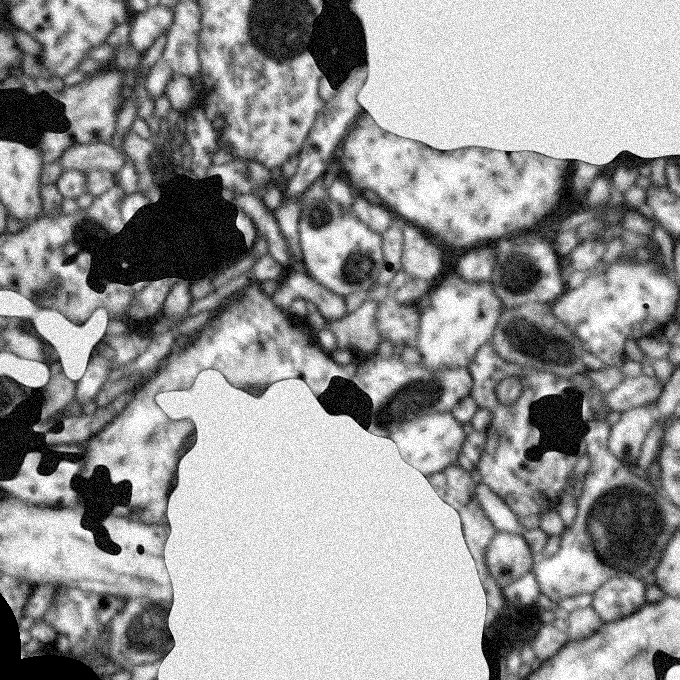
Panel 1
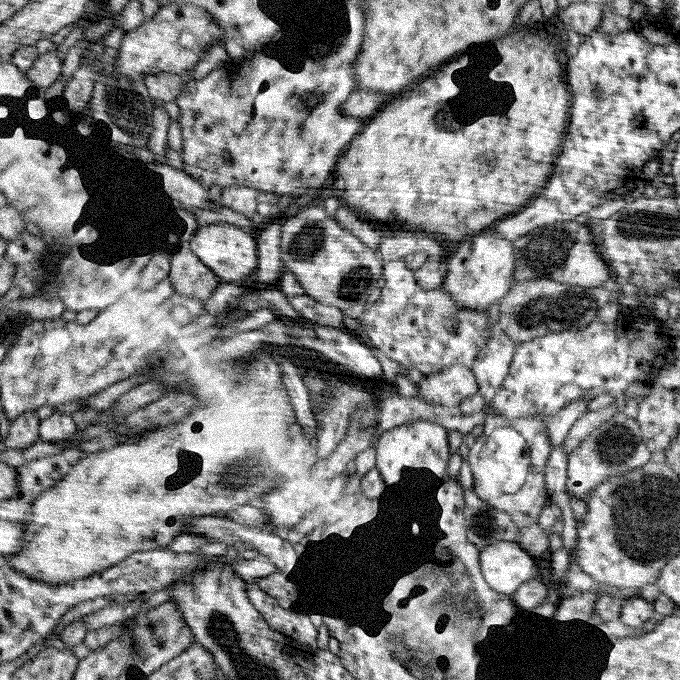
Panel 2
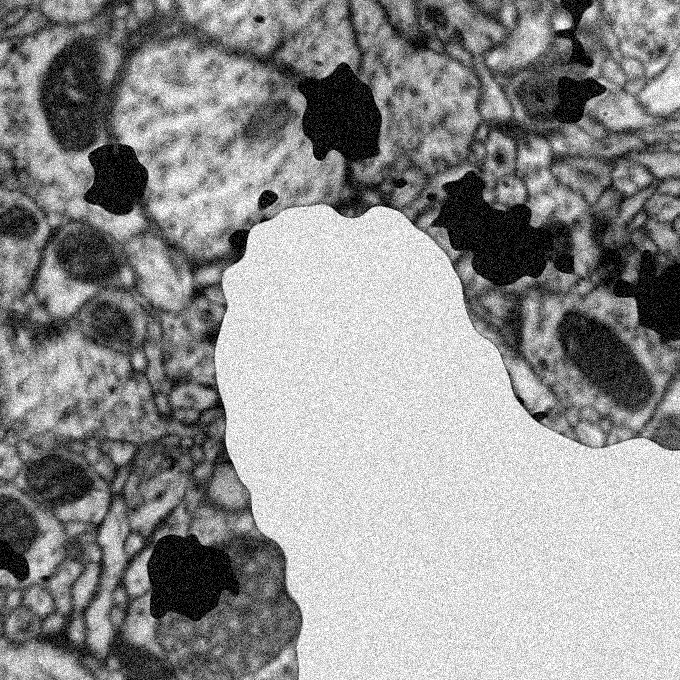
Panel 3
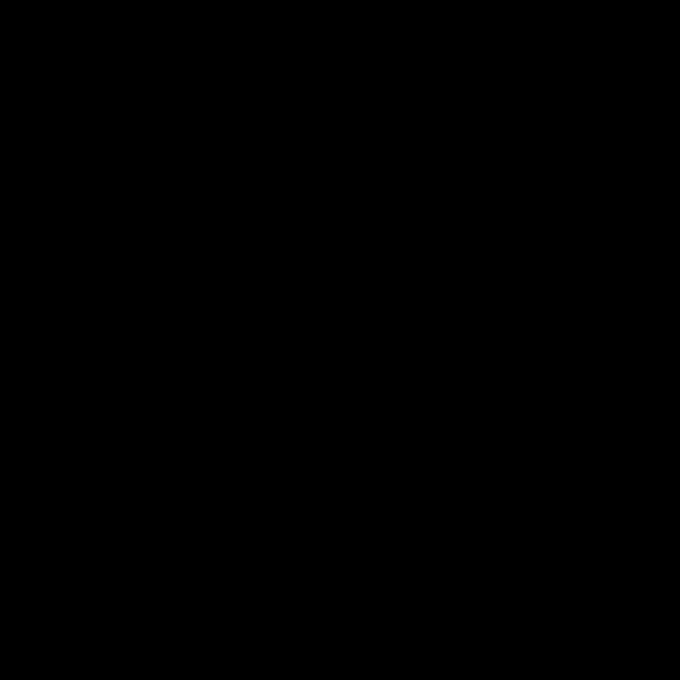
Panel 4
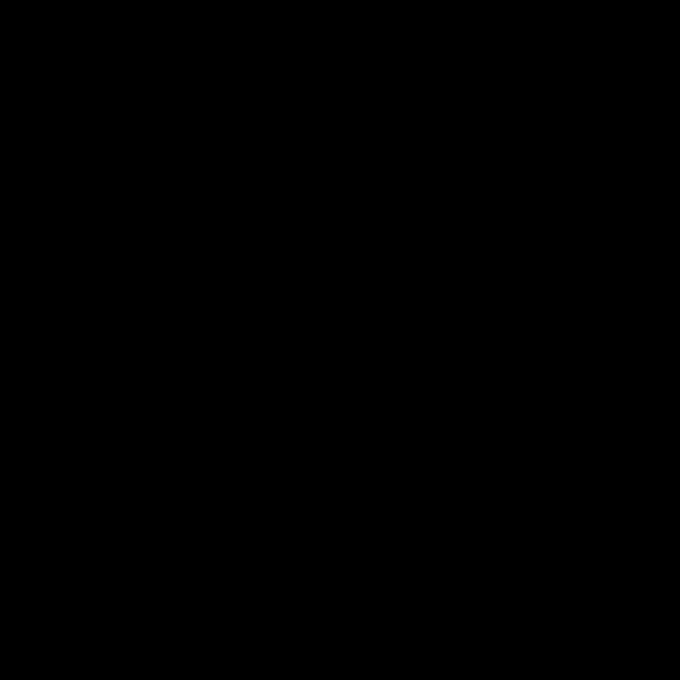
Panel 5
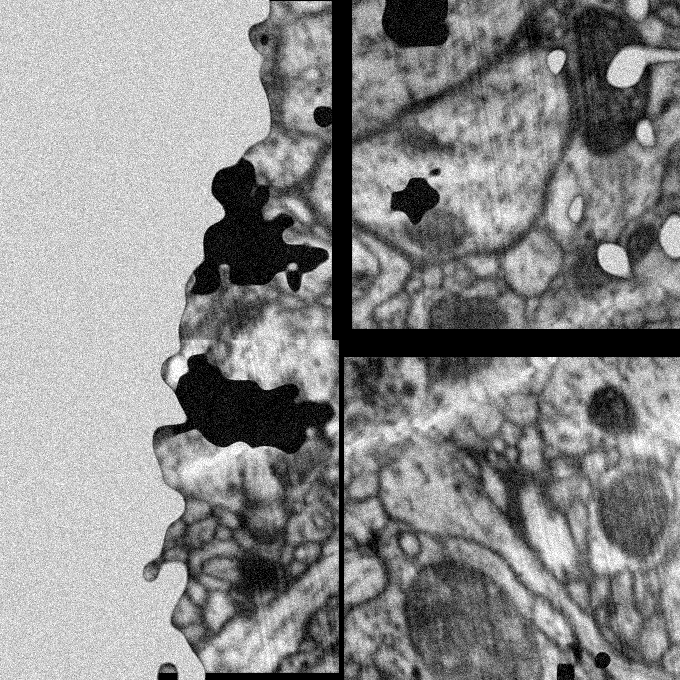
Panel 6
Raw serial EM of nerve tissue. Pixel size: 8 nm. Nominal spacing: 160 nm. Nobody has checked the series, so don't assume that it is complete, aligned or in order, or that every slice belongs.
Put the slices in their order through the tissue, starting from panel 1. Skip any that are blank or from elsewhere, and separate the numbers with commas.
1, 2, 3, 6

